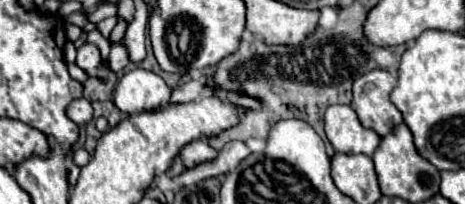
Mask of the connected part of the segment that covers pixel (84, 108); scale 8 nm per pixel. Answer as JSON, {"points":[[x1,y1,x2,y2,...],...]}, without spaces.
{"points":[[73,99,69,105,67,105,67,117,77,123,77,125,85,125,91,117,93,117,93,109,91,109,91,103,87,99]]}

